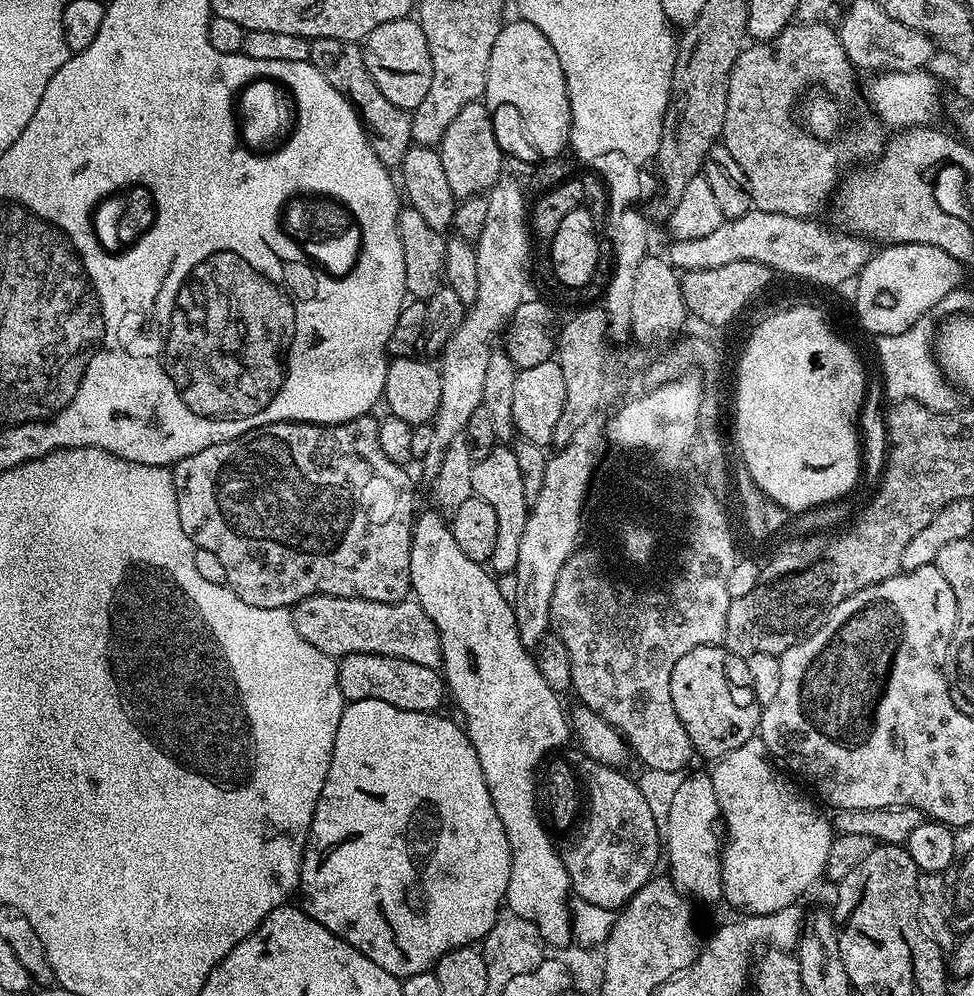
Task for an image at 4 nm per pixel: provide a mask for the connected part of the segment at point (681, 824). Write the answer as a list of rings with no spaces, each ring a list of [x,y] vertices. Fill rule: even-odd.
[[[705,772],[687,773],[681,777],[680,784],[671,803],[671,813],[664,821],[664,846],[666,860],[671,866],[673,883],[697,901],[719,901],[723,895],[721,886],[722,840],[718,825],[720,807],[711,775]]]

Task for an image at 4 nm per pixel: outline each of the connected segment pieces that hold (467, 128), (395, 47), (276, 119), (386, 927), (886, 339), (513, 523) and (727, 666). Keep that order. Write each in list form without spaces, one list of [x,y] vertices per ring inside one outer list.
[[[484,102],[462,106],[458,118],[450,122],[449,129],[440,139],[438,151],[442,158],[442,167],[446,170],[446,178],[450,181],[450,190],[455,194],[457,201],[491,192],[505,171],[506,156],[499,148],[492,125],[492,113]]]
[[[405,18],[394,22],[382,22],[368,35],[362,44],[364,65],[374,78],[374,86],[394,102],[394,106],[409,110],[418,106],[426,93],[430,91],[432,63],[430,62],[430,46],[426,46],[426,34],[422,34],[419,19]]]
[[[256,72],[256,76],[248,76],[248,80],[240,80],[236,88],[232,88],[232,100],[228,100],[228,116],[232,116],[232,136],[236,136],[236,144],[240,144],[240,152],[248,152],[252,160],[272,160],[272,156],[280,156],[292,140],[296,140],[296,132],[300,132],[300,96],[296,96],[296,88],[284,80],[284,76],[268,76],[268,72]]]
[[[354,700],[345,707],[342,722],[338,722],[338,734],[334,738],[334,754],[318,806],[314,810],[312,825],[308,831],[308,845],[304,848],[304,857],[300,867],[299,895],[304,895],[302,907],[305,914],[314,918],[330,934],[350,942],[370,962],[382,966],[390,974],[398,977],[413,976],[435,969],[437,962],[446,953],[455,948],[466,948],[483,941],[484,935],[494,926],[496,917],[502,911],[508,894],[510,882],[510,842],[506,830],[498,819],[498,810],[490,798],[478,754],[470,742],[467,732],[459,723],[447,720],[440,712],[415,712],[398,710],[390,702],[377,700]]]
[[[931,315],[918,318],[914,326],[902,330],[902,334],[881,336],[875,341],[876,352],[880,355],[880,372],[884,375],[884,388],[889,401],[913,400],[935,412],[955,413],[958,408],[958,392],[940,372],[934,355],[937,321]]]
[[[497,446],[490,450],[490,454],[486,454],[486,458],[475,461],[472,495],[487,502],[498,517],[498,539],[494,542],[491,571],[496,574],[515,573],[530,502],[526,498],[526,486],[522,486],[522,470],[518,470],[518,458],[511,447]]]
[[[720,644],[698,646],[682,654],[682,658],[678,658],[674,671],[670,674],[670,698],[674,702],[678,722],[682,722],[682,726],[686,726],[686,734],[690,734],[693,753],[697,757],[705,756],[709,762],[715,762],[721,756],[730,754],[730,750],[738,750],[742,742],[757,735],[760,727],[762,708],[756,703],[756,695],[750,682],[748,661]]]

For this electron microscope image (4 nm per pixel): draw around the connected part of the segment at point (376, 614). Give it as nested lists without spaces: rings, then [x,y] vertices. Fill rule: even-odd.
[[[311,596],[295,604],[291,609],[291,614],[298,634],[306,638],[310,646],[318,646],[318,650],[322,650],[322,654],[327,656],[339,658],[350,654],[382,654],[418,662],[418,666],[427,668],[439,669],[441,667],[440,635],[432,619],[414,598],[387,604],[386,602],[370,602],[362,598],[347,600],[341,596]]]

